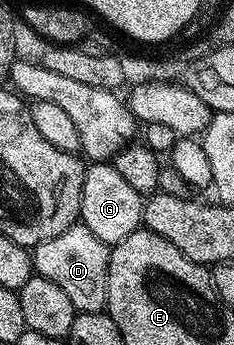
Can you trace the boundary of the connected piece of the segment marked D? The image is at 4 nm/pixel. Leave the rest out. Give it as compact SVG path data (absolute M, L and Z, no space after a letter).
M75 224L60 232L60 236L52 236L52 240L44 240L32 250L32 270L44 280L52 280L72 300L75 311L84 314L101 314L106 308L106 277L108 276L108 260L110 246L101 242L87 226Z

